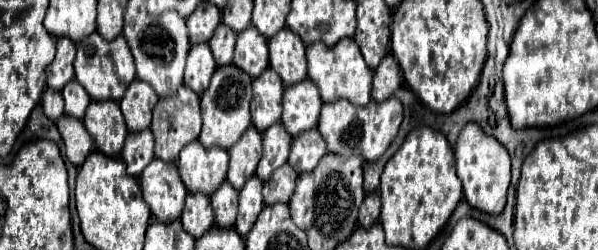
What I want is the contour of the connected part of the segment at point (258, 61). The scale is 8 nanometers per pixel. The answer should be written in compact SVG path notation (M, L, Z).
M247 27L237 35L233 63L251 77L257 77L263 73L263 69L269 67L267 39L255 27Z

